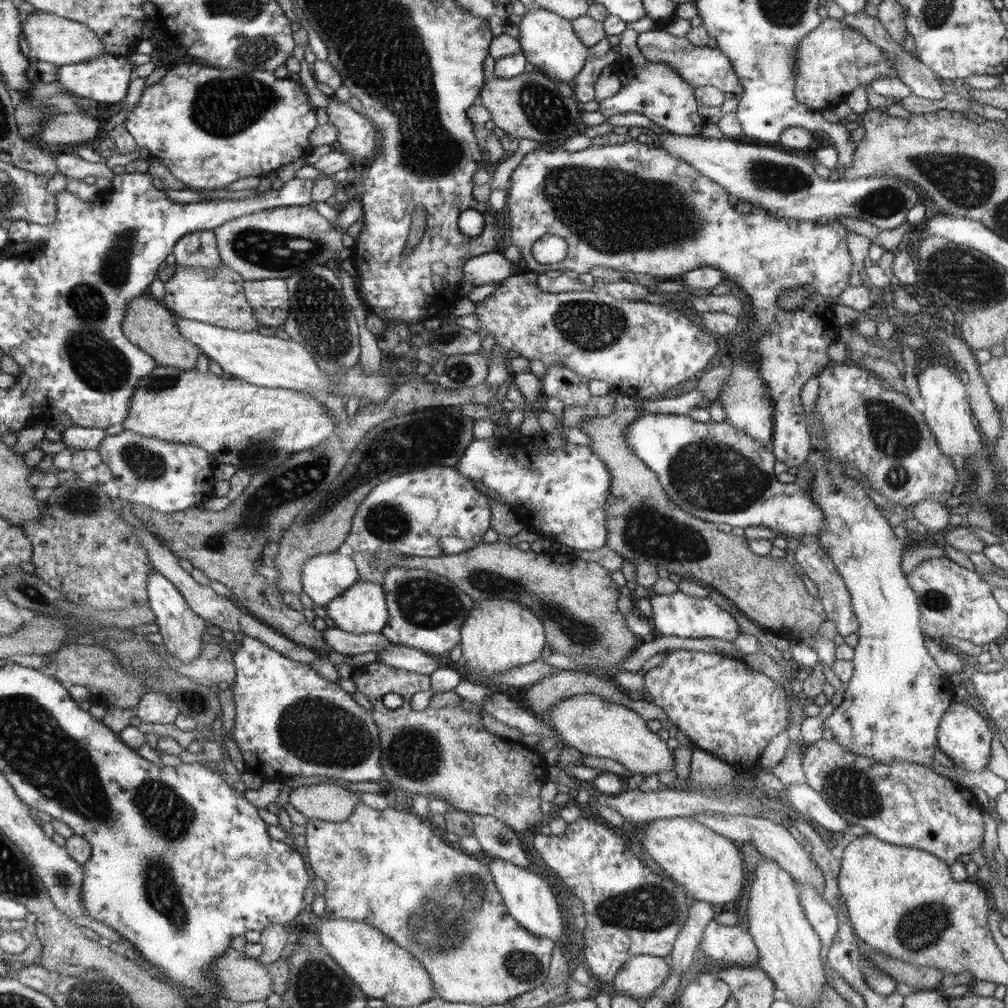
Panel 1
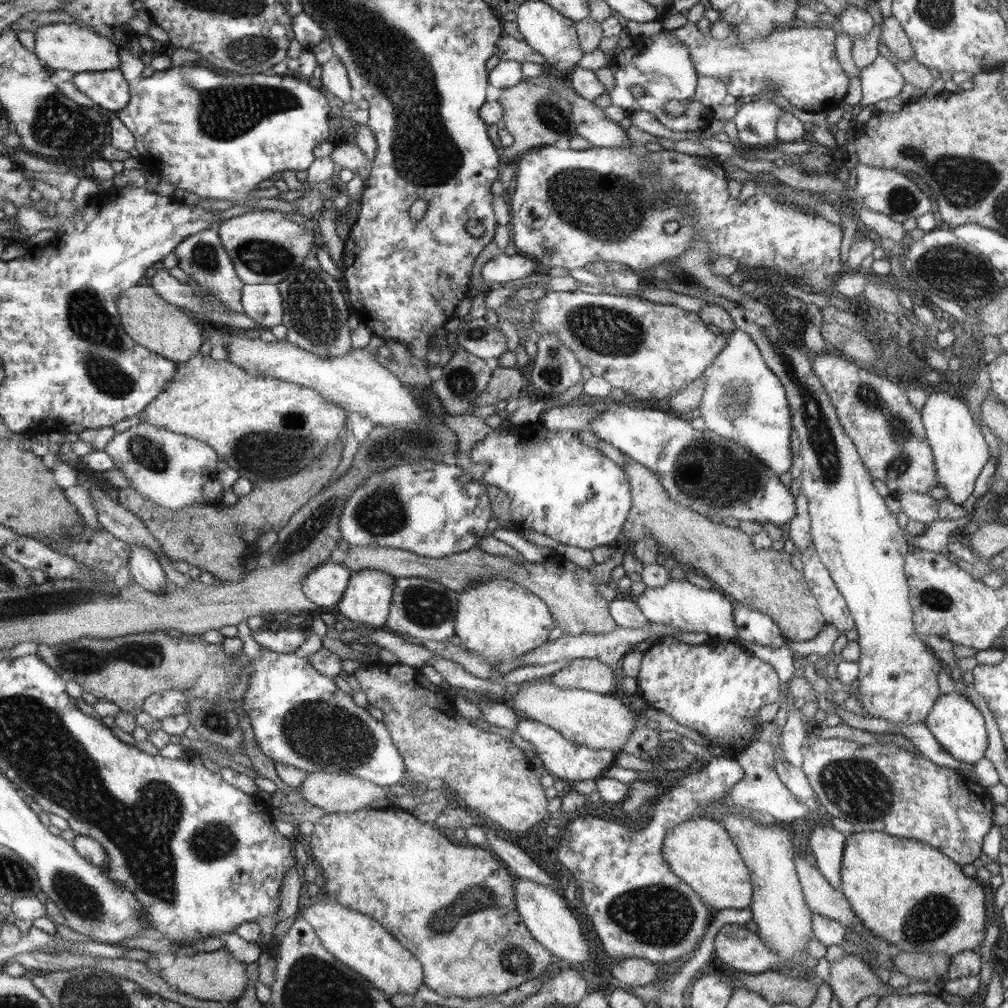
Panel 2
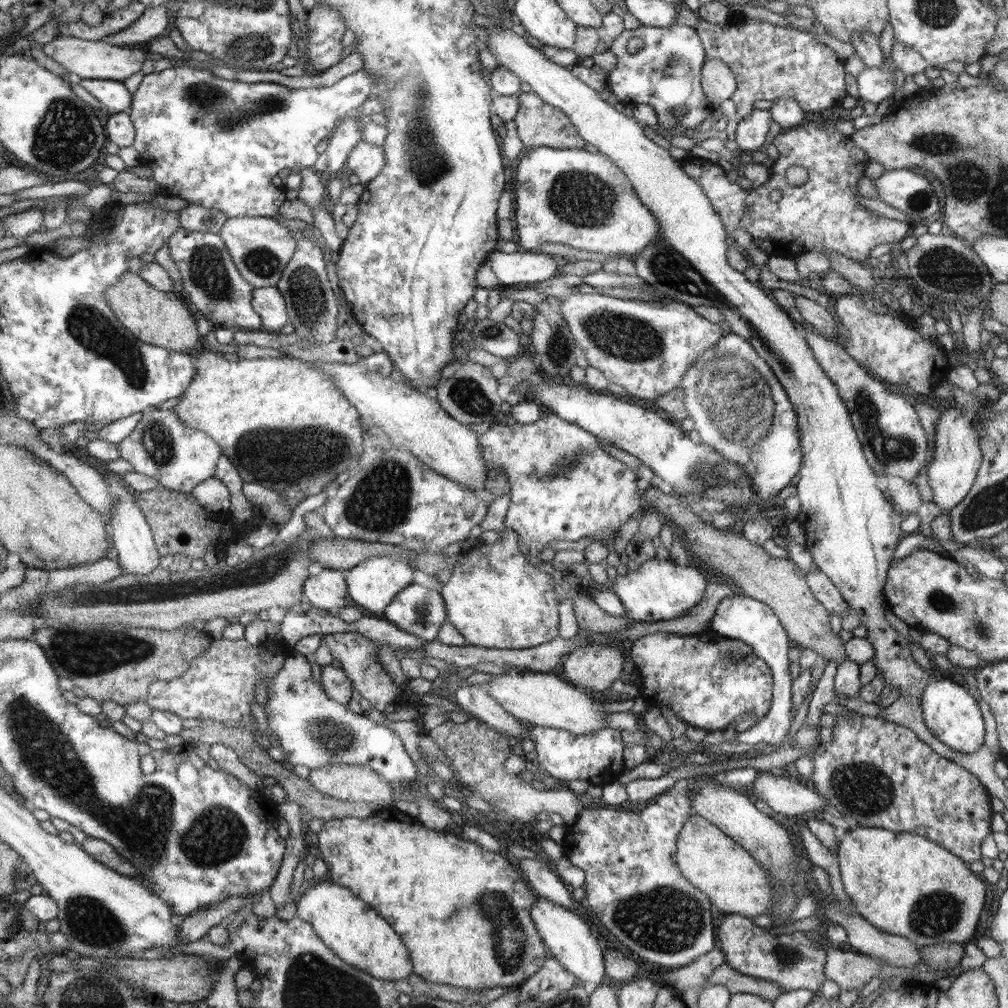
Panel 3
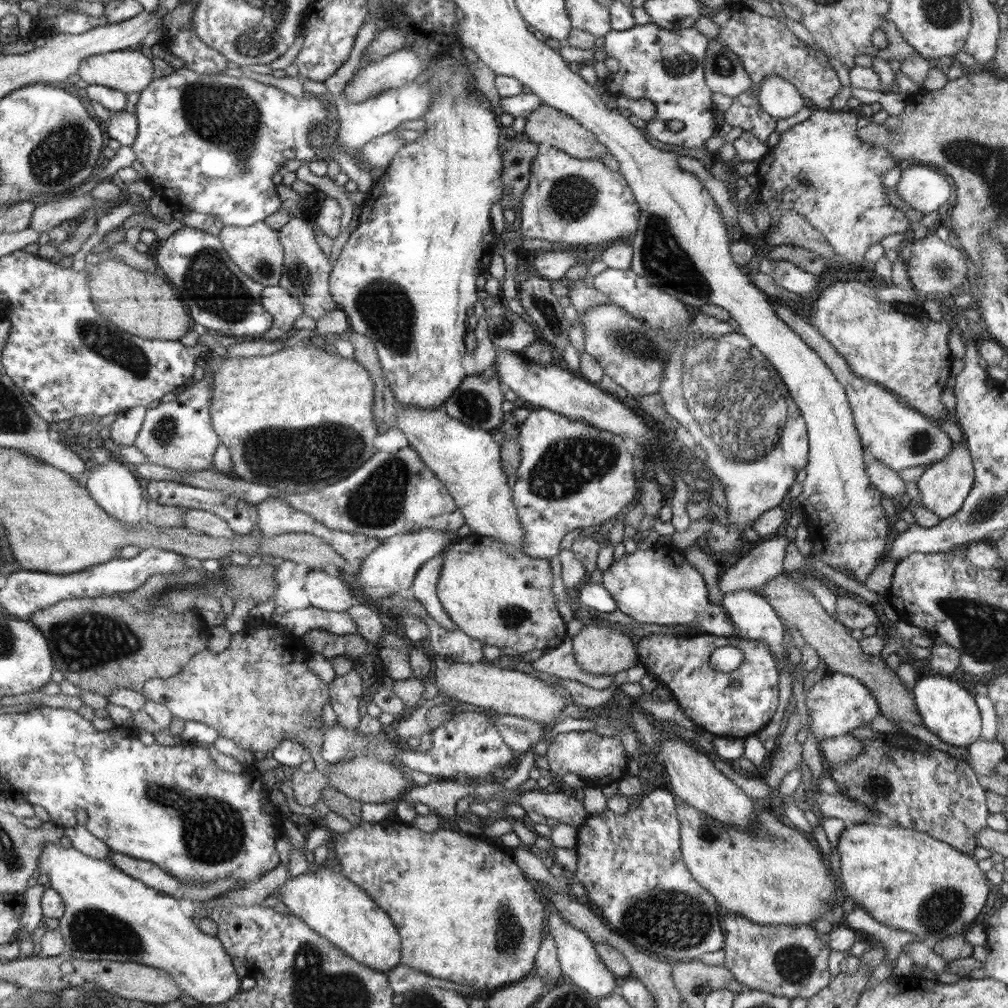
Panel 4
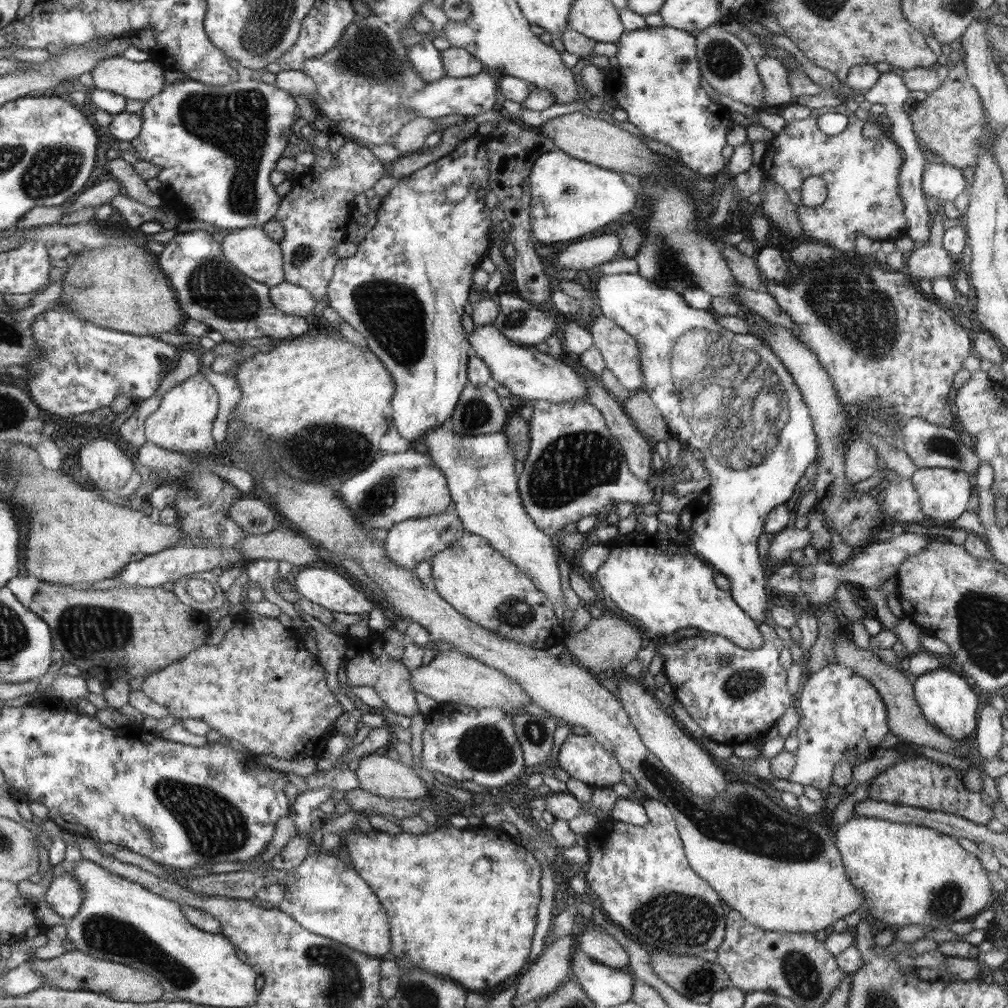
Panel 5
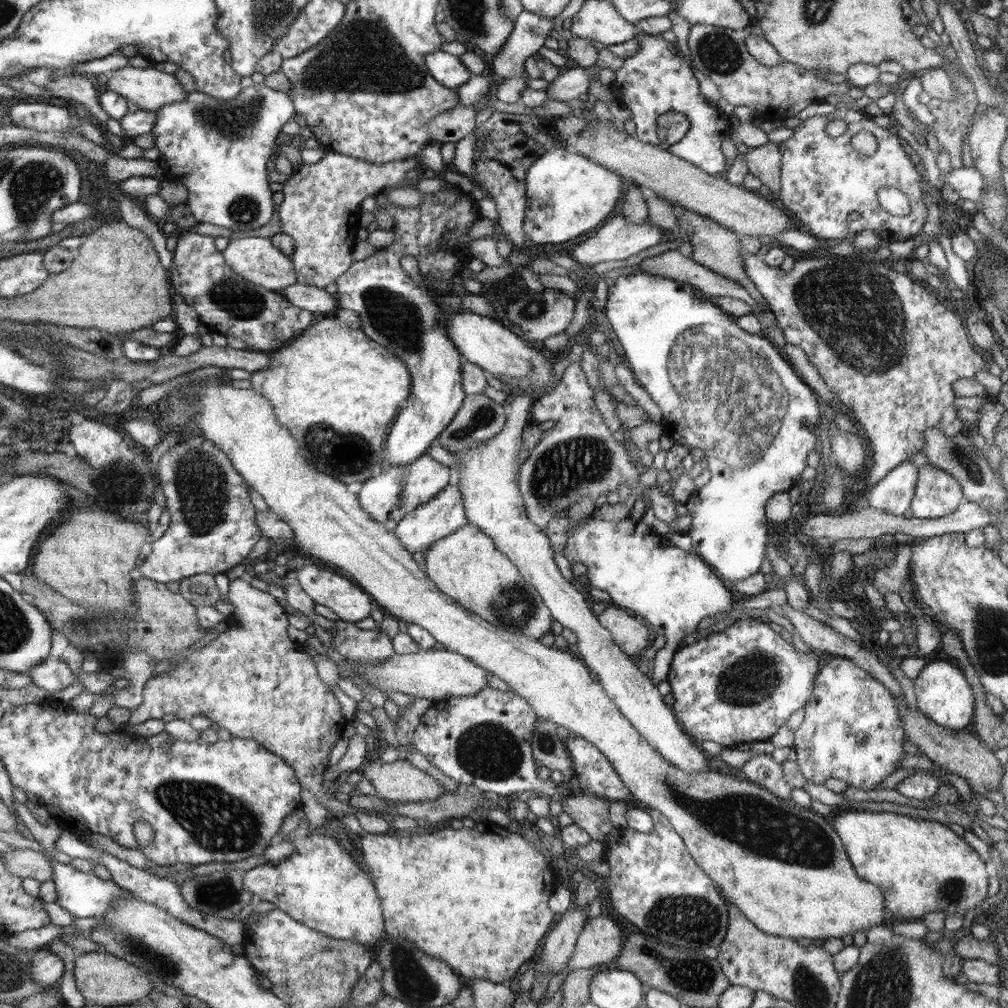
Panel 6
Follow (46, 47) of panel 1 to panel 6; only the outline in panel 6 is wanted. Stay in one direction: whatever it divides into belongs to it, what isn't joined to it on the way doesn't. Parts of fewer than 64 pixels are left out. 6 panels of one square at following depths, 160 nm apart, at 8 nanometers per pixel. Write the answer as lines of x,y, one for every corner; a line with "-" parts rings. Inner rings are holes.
126,66
114,70
106,84
108,91
118,93
126,101
138,105
144,111
159,111
170,104
186,100
186,92
171,73
155,66
134,68

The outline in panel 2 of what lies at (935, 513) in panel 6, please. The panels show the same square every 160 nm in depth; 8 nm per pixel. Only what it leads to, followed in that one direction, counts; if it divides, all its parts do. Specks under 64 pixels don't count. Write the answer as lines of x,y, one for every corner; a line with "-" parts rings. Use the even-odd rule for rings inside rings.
941,388
927,396
921,409
921,419
935,458
938,486
948,490
948,499
952,503
963,505
973,494
974,482
991,456
980,425
974,420
964,398
958,398

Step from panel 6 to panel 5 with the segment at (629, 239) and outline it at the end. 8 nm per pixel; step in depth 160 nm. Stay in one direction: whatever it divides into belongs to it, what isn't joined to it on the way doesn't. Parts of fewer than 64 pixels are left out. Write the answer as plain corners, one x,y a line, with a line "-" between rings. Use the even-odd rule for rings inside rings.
618,232
602,233
589,237
588,240
576,241
576,244
568,246
564,252
546,254
548,258
546,262
558,268
568,268
577,272
615,260
619,258
620,252
622,252
622,240
619,240

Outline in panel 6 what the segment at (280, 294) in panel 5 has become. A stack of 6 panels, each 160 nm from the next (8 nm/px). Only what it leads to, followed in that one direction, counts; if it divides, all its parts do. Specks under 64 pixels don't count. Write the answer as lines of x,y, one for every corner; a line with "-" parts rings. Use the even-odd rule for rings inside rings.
296,282
291,287
280,290
280,293
286,296
292,305
308,312
329,313
339,308
335,295
330,295
324,288
316,285

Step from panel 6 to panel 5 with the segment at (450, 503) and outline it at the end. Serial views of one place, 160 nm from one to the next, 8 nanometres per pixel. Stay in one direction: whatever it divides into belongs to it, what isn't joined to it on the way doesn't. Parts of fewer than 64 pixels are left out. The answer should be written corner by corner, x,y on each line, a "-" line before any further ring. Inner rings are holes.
452,506
446,513
438,516
406,520
404,523
398,523
388,531
384,540
384,549
387,550
387,556
402,569
414,571
416,565
422,560
431,559
434,555
443,552
450,547
454,541
463,536
463,523
460,521
459,514

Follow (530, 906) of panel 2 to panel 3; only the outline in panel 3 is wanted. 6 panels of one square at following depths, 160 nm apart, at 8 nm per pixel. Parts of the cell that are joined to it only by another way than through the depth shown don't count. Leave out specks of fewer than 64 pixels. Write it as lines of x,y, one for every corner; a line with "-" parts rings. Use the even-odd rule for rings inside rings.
540,897
535,900
531,908
531,919
535,921
539,935
543,936
544,944
550,950
550,955
571,972
578,980
592,982
596,986
602,985
604,980
604,956
602,948
598,946
598,938
592,934
588,922
576,916
571,909
553,903
547,898

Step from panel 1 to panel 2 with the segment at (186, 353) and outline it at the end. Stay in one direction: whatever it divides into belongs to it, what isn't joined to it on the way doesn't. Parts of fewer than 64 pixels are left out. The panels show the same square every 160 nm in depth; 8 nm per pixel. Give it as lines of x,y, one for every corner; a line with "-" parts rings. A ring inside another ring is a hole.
150,284
136,285
122,292
118,300
118,310
122,315
122,327
127,331
128,336
131,336
140,345
144,345
144,348
154,352
154,354
167,357
168,360
175,361
178,364
186,363
187,360
194,358
198,354
198,350
202,346
204,336
202,336
198,324
190,320
190,314
184,314
175,305
164,300

